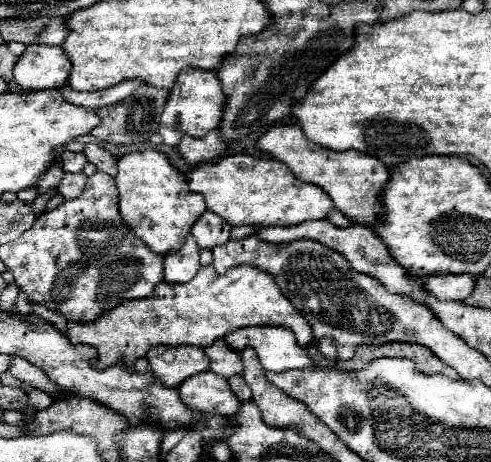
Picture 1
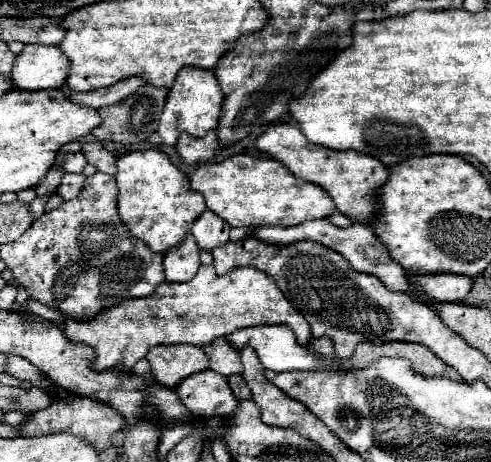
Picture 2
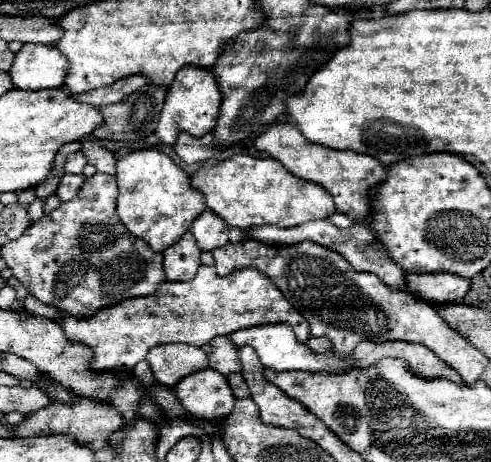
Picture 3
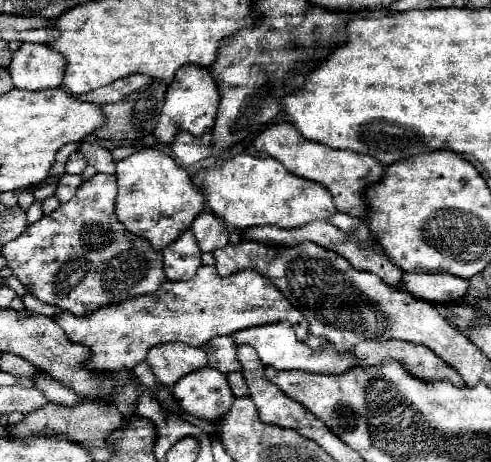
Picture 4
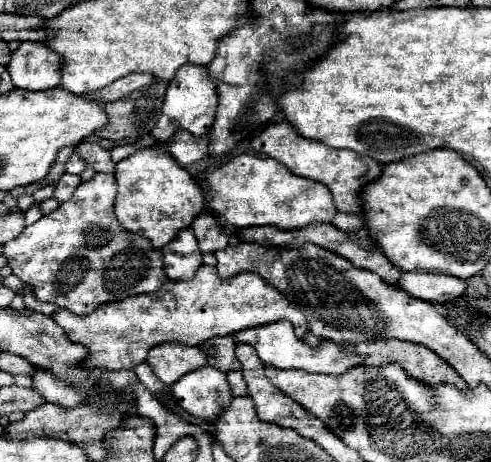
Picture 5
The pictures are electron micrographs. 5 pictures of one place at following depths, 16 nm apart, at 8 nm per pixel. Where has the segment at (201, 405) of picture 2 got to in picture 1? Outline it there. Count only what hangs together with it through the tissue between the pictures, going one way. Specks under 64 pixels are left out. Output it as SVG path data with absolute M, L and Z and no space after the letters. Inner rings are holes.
M212 370L184 380L184 384L180 384L178 388L178 394L188 408L200 414L234 416L240 408L240 400L228 388L226 378L218 376Z

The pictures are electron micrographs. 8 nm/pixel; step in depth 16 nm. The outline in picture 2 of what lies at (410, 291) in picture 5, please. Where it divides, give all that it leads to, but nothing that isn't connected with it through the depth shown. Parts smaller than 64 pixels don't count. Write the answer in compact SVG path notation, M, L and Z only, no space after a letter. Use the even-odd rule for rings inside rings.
M408 274L408 280L412 280L412 288L416 288L416 292L424 292L424 296L432 296L432 300L462 302L472 288L472 278L456 274L432 274L432 276Z

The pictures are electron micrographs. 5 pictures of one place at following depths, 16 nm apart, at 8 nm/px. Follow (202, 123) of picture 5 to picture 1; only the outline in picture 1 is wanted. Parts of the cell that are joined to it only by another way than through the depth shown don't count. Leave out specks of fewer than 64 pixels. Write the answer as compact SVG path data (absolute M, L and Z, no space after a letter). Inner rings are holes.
M184 68L176 82L174 88L168 94L160 128L158 134L164 138L164 144L176 146L180 142L180 136L176 134L188 134L194 138L204 138L210 130L218 128L220 118L222 118L222 106L224 106L224 92L220 86L220 80L214 72L210 70L196 70L196 68Z

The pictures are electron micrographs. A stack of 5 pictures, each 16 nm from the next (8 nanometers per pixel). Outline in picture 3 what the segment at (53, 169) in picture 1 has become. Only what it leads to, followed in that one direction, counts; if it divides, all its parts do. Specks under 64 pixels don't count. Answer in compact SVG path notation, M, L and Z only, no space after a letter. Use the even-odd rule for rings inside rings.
M52 174L50 180L38 184L36 190L34 190L36 198L48 198L48 196L52 196L52 194L56 192L56 184L58 184L58 180L60 180L60 174Z

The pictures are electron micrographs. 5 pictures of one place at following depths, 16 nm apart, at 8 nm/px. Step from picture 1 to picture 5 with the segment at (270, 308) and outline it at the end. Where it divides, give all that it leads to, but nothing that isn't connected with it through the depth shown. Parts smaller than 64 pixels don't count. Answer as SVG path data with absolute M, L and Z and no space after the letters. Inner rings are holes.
M198 266L192 280L166 282L160 290L108 302L96 308L92 314L78 316L68 310L56 310L52 320L64 328L66 336L88 348L88 356L82 362L84 368L136 368L146 360L152 346L164 342L178 342L186 346L200 346L214 336L230 336L246 328L288 320L296 328L296 336L304 338L308 332L306 318L300 308L292 304L282 292L276 292L270 284L256 274L244 272L236 278L220 278L214 266Z

